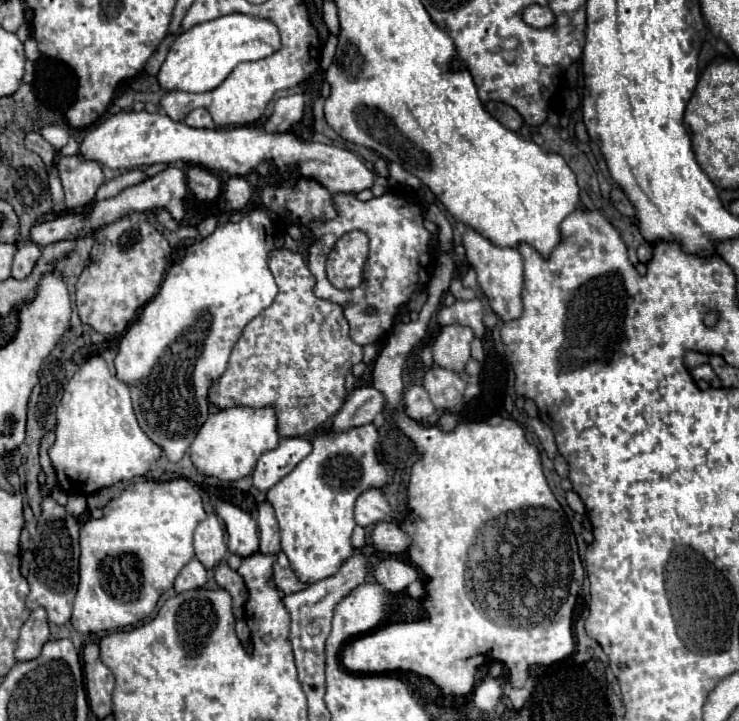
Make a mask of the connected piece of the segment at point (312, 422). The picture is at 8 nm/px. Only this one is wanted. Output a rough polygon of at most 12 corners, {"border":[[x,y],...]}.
{"border":[[270,251],[278,295],[212,381],[218,409],[274,407],[304,437],[362,361],[308,263]]}

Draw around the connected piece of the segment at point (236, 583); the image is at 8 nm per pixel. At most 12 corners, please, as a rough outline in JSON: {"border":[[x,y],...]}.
{"border":[[218,565],[214,579],[232,595],[234,615],[244,617],[248,597],[242,577]]}

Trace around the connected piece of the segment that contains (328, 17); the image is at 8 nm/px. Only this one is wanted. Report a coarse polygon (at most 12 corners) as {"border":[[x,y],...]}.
{"border":[[324,1],[324,23],[332,35],[338,35],[338,9]]}

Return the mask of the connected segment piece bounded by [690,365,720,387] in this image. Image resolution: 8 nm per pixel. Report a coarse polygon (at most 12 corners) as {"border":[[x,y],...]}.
{"border":[[710,365],[690,369],[694,379],[704,379],[712,387],[720,387]]}

